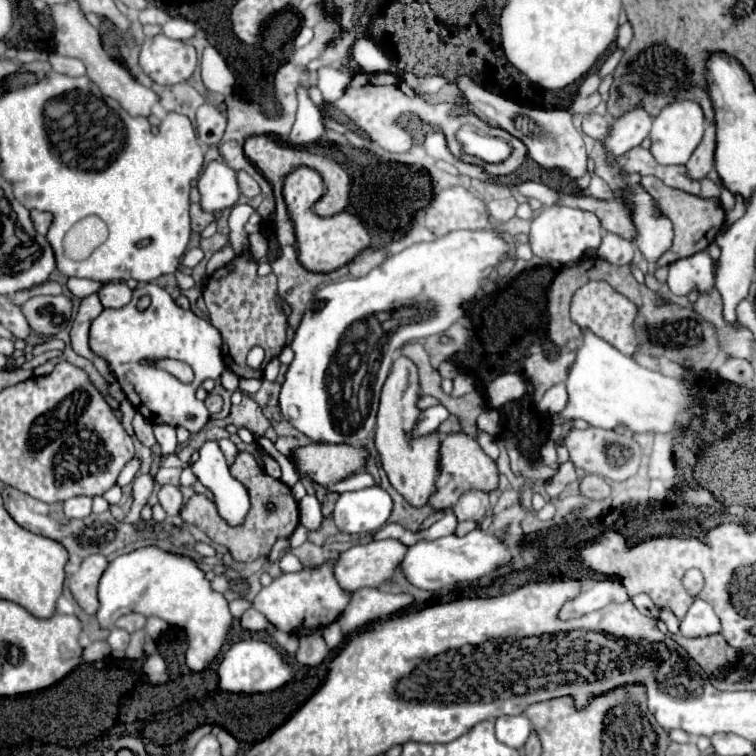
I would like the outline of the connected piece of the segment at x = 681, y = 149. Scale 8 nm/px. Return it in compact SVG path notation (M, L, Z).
M684 99L684 101L668 103L666 107L662 107L662 111L652 121L652 131L650 131L652 147L650 147L650 153L662 165L684 165L690 159L692 151L702 141L704 129L706 129L706 119L704 119L702 107L696 101Z

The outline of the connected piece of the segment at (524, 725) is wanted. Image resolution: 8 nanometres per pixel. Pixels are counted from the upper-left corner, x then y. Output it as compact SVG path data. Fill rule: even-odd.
M526 715L496 719L496 737L508 747L514 747L514 749L524 747L530 731L532 731L532 723L528 721Z

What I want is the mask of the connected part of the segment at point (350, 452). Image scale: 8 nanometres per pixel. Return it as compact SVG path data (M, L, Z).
M312 443L298 447L292 457L296 459L296 473L300 477L320 485L330 485L364 469L368 453L352 445Z

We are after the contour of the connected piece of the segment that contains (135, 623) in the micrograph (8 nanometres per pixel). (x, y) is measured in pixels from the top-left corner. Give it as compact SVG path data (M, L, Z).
M128 613L128 615L124 615L124 617L120 617L116 621L116 627L126 629L128 633L134 633L134 631L142 629L144 623L146 623L146 617L144 615L140 615L140 613Z

